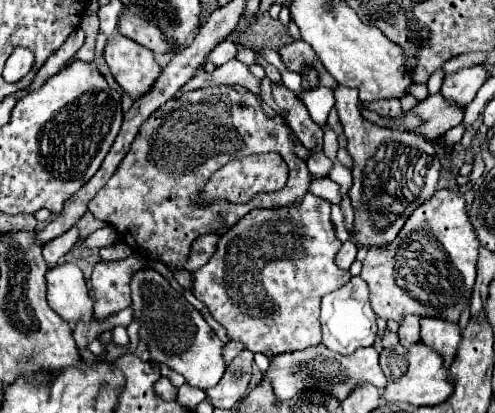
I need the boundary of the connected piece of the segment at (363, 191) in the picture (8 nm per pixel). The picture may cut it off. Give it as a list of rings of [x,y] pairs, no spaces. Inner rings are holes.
[[[338,86],[334,90],[336,110],[348,138],[348,152],[352,156],[352,188],[348,198],[356,208],[356,244],[358,248],[382,248],[390,244],[408,216],[436,192],[440,162],[432,142],[414,132],[388,130],[366,122],[358,110],[358,96],[354,88]]]

